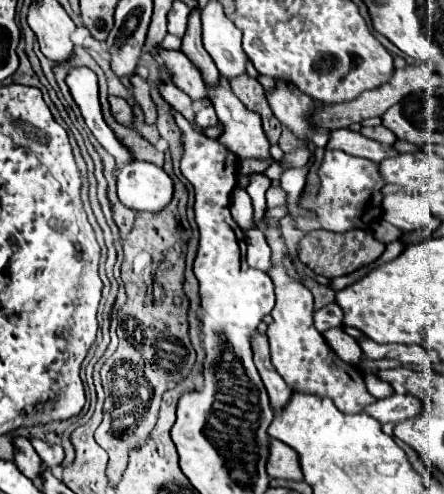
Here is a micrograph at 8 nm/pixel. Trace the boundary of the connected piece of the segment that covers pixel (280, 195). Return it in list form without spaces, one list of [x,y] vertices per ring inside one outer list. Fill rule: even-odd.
[[[270,186],[266,192],[267,207],[287,205],[287,193],[281,187]]]

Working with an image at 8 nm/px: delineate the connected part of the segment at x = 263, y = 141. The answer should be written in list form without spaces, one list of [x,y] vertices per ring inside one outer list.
[[[221,79],[221,83],[217,87],[207,87],[209,91],[209,97],[213,101],[213,107],[217,111],[217,117],[221,121],[221,125],[225,127],[223,135],[217,137],[217,141],[223,141],[223,145],[227,145],[227,149],[231,149],[231,153],[239,153],[239,159],[259,159],[259,161],[267,161],[271,159],[271,153],[269,153],[269,139],[263,131],[263,125],[261,125],[261,117],[255,113],[255,111],[249,111],[231,91],[231,87],[227,85],[225,79]]]

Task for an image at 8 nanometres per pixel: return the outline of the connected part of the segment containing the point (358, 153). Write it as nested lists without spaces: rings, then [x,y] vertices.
[[[333,129],[329,133],[329,143],[327,143],[327,149],[341,149],[349,155],[355,155],[355,157],[365,157],[369,161],[383,161],[387,157],[395,157],[397,151],[395,147],[391,145],[381,145],[373,139],[367,139],[365,135],[353,131],[353,129]]]

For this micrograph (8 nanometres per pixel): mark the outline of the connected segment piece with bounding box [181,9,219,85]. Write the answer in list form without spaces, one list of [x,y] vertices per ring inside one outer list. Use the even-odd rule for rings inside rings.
[[[193,9],[191,15],[189,15],[189,25],[187,25],[187,33],[185,33],[183,43],[181,43],[181,51],[199,69],[205,85],[215,85],[215,81],[219,81],[219,71],[215,69],[215,63],[211,61],[209,53],[203,49],[199,9]]]

